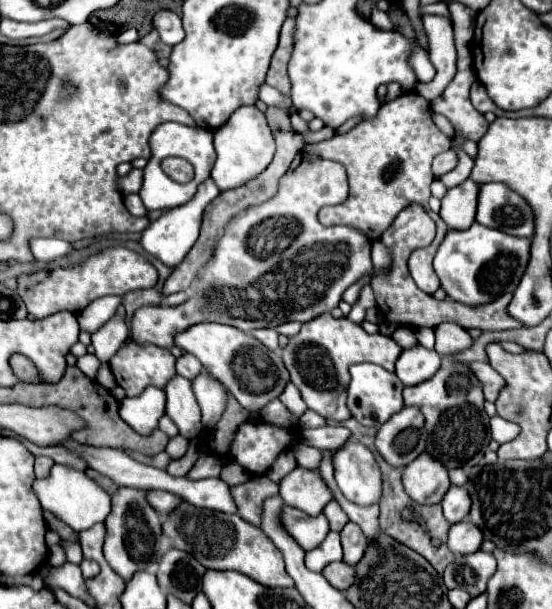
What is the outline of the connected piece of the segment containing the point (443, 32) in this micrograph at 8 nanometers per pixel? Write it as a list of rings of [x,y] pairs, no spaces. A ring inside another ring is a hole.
[[[427,14],[423,16],[423,26],[429,40],[429,60],[435,66],[437,74],[429,84],[420,82],[415,84],[415,92],[421,94],[425,100],[433,100],[453,80],[457,72],[457,66],[455,66],[457,54],[453,46],[453,26],[449,18]]]

